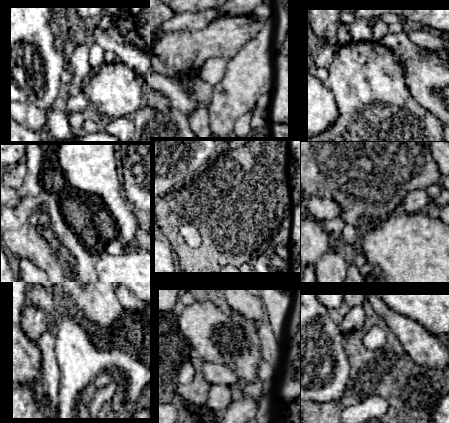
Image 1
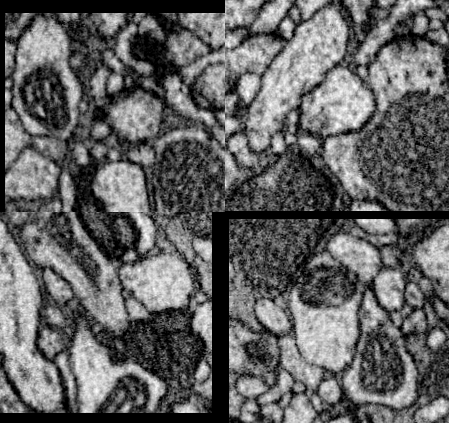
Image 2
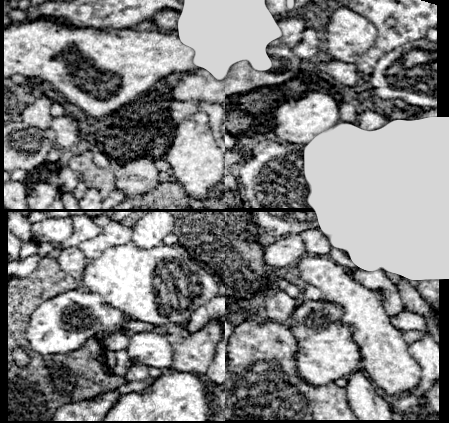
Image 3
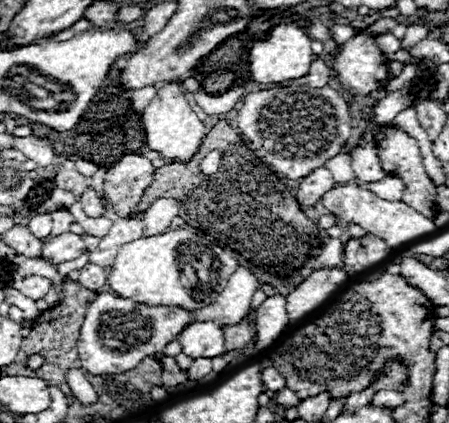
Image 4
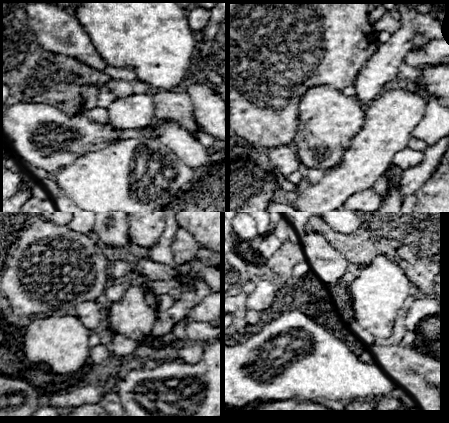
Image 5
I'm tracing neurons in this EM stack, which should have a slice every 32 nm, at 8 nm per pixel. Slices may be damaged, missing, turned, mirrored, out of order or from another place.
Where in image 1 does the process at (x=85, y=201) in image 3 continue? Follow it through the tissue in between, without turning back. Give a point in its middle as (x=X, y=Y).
(x=222, y=375)

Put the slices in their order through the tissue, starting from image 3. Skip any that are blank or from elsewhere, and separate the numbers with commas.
3, 5, 4, 2, 1

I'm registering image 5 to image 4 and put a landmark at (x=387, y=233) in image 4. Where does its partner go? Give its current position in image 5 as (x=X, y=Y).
(x=345, y=160)

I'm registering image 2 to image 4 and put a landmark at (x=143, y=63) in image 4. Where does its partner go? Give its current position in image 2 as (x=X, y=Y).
(x=101, y=305)

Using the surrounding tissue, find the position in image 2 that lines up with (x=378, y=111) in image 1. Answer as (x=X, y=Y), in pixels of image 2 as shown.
(x=415, y=106)

